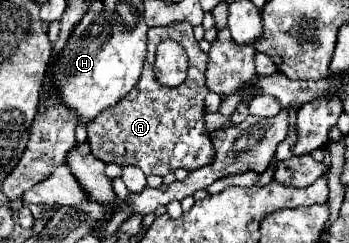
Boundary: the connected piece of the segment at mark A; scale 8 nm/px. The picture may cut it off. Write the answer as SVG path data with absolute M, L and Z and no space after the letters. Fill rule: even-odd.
M167 25L167 27L151 27L149 29L149 45L147 59L143 65L143 73L139 83L131 89L127 97L123 97L117 105L101 111L95 119L87 123L91 151L103 163L117 165L135 165L141 167L145 175L165 177L167 173L183 167L187 171L195 171L209 161L213 161L213 147L209 135L205 133L205 109L203 99L209 93L205 89L205 67L207 55L199 49L199 43L193 39L191 25ZM161 39L179 41L189 55L189 71L187 81L175 89L169 89L155 81L153 77L153 61L155 61L155 45Z

